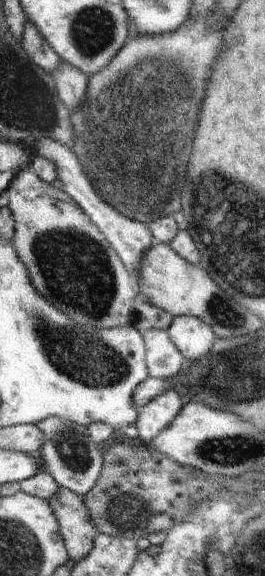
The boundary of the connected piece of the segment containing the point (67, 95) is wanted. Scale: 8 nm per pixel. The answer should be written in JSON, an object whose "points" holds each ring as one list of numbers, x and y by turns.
{"points":[[62,61,52,72,61,102,69,109,75,108,83,98,87,88,88,76,76,66]]}

